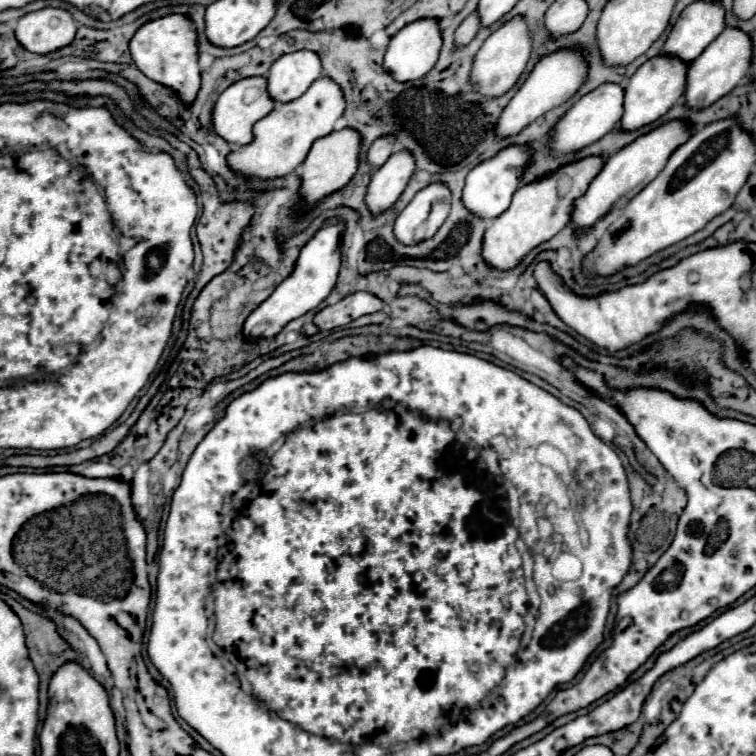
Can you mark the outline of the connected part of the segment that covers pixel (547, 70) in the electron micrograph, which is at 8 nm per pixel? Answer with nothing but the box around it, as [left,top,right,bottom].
[496,51,588,137]

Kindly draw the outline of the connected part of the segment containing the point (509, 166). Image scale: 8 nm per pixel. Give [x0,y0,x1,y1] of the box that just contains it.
[462,143,534,219]

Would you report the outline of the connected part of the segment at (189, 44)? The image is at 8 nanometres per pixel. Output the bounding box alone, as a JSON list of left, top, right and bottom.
[130,13,200,103]

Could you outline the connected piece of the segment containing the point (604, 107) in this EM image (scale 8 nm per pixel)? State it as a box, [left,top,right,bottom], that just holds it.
[550,83,624,155]

